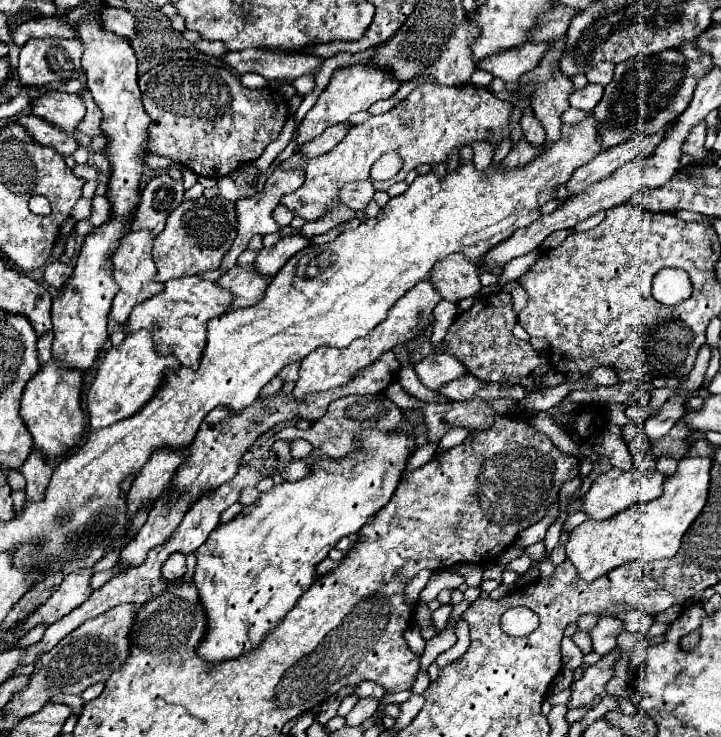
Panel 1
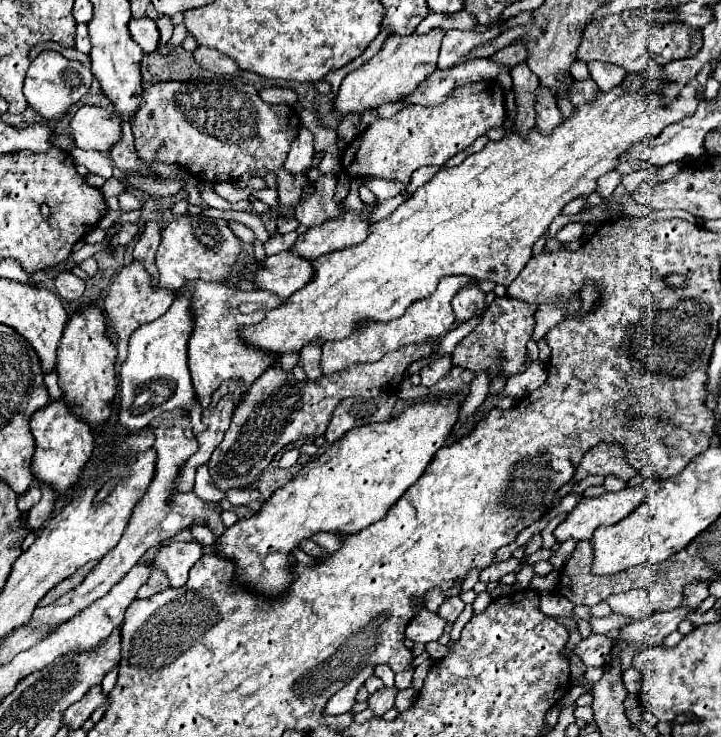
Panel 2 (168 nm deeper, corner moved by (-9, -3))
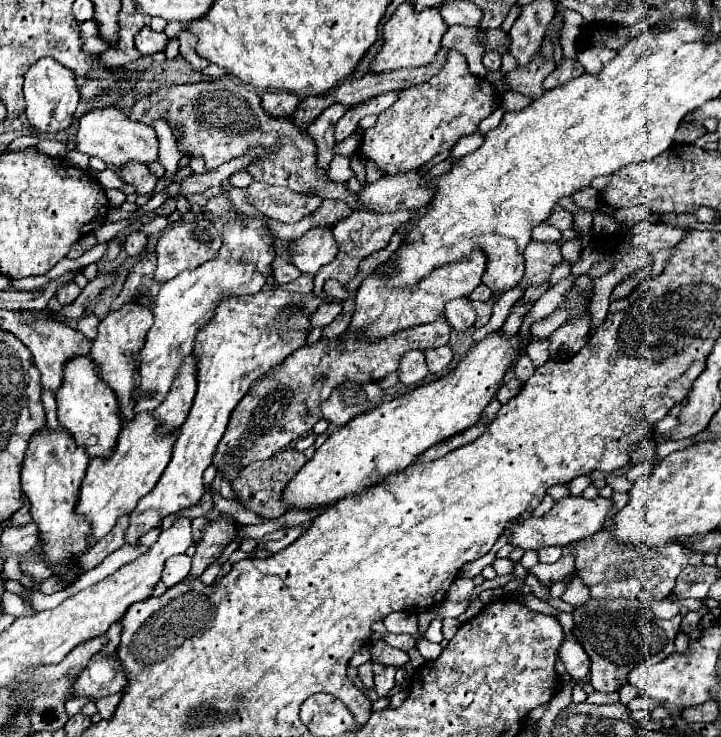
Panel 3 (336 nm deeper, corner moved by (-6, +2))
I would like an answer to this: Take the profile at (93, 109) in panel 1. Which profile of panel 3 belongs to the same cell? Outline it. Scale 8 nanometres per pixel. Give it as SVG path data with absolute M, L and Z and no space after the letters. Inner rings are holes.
M130 162L126 168L120 170L120 178L136 188L136 196L150 194L158 182L158 178L150 174L150 170L144 164L134 164L134 162Z

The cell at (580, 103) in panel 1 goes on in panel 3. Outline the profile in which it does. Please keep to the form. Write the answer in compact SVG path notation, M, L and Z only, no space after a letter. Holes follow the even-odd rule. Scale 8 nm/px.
M562 58L560 66L556 66L556 70L552 74L548 74L548 78L542 86L544 86L544 90L552 90L558 86L564 86L566 82L570 82L582 74L584 74L584 66L576 58Z

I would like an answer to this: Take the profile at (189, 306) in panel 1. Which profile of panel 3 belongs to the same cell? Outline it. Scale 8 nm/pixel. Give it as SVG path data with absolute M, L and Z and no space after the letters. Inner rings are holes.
M272 288L260 290L252 296L230 296L218 304L212 322L196 336L194 356L198 366L198 392L194 404L186 422L182 424L168 468L164 470L156 488L146 494L134 508L134 514L130 514L130 526L124 534L126 544L138 546L140 536L152 528L160 528L166 516L198 504L206 492L202 474L212 464L216 446L226 432L230 412L250 390L254 380L262 378L270 368L278 366L292 352L306 344L310 332L310 314L314 314L324 302L330 300L314 292L298 294Z

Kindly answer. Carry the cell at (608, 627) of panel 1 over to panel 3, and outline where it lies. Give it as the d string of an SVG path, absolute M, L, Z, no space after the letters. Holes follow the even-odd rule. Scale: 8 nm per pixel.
M572 638L572 640L566 640L560 650L558 650L558 658L562 660L562 664L566 666L568 674L572 676L574 682L584 682L584 678L588 676L588 670L590 670L590 660L588 656L584 654L582 646L578 646L578 642Z

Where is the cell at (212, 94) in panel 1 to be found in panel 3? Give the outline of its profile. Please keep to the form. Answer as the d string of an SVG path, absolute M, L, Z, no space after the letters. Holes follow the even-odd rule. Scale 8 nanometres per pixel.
M216 80L160 88L152 96L138 100L132 106L130 118L144 124L152 124L158 118L164 118L180 126L184 130L180 138L180 150L190 156L202 156L208 170L216 170L220 164L242 156L254 146L278 146L278 150L272 152L268 158L262 158L246 168L254 180L288 186L292 192L298 194L344 200L350 208L358 208L358 196L346 188L346 182L330 180L328 172L318 166L318 150L308 132L298 130L288 118L268 116L260 106L260 96L248 86L230 86Z

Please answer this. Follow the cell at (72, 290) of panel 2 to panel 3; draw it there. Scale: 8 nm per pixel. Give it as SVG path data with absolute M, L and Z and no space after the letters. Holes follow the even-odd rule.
M66 284L60 292L58 292L58 302L62 304L62 306L66 306L66 304L72 304L76 298L78 298L78 294L80 294L80 288L76 286L76 284Z

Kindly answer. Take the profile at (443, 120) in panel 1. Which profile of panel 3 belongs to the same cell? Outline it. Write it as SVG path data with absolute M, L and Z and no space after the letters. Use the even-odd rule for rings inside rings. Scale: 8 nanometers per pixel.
M448 50L446 62L438 76L428 82L400 90L394 106L384 110L376 126L368 128L362 136L358 154L370 158L386 174L400 174L418 170L436 154L450 150L462 136L474 134L478 124L500 106L494 86L470 74L466 58L458 50Z

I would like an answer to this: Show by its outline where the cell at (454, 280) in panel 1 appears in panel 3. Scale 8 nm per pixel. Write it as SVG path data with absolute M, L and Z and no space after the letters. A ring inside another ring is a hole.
M456 298L456 300L448 302L446 310L444 310L444 316L446 316L448 324L458 332L468 330L476 320L476 312L470 306L468 298Z

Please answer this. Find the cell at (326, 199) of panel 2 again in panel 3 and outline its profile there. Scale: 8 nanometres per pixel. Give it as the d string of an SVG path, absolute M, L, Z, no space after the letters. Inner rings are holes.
M334 104L330 108L326 108L312 126L308 126L308 134L314 138L316 146L318 146L318 164L320 168L328 168L332 156L334 156L334 126L336 122L350 110L350 106L344 104Z

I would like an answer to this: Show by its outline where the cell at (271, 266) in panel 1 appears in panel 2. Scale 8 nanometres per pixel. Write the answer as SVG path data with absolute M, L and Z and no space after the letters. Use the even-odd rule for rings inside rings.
M367 207L363 215L345 211L341 219L331 219L319 227L307 229L291 247L293 255L311 261L321 255L361 243L369 235L369 213L371 211Z

